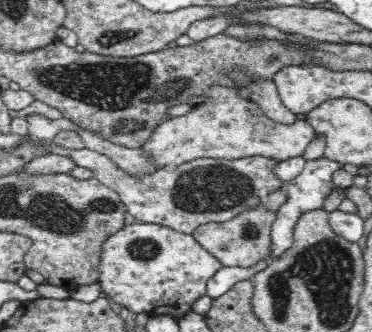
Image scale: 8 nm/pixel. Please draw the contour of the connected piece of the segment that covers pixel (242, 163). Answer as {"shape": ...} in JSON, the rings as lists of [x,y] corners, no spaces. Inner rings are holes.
{"shape":[[[52,144],[49,150],[72,157],[76,166],[92,169],[94,177],[116,191],[120,202],[136,221],[161,224],[189,235],[200,225],[224,222],[264,204],[270,193],[284,185],[274,173],[274,166],[280,160],[260,155],[234,160],[196,158],[171,170],[158,169],[146,176],[129,176],[124,169],[117,168],[110,157],[88,148],[76,151]]]}

